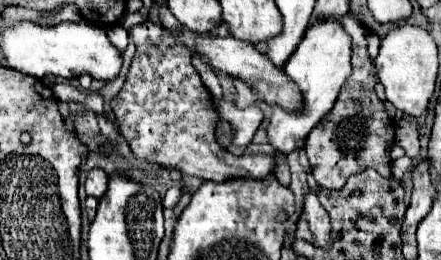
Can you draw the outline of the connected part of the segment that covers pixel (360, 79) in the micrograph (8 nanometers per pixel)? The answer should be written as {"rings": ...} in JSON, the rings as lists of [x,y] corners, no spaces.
{"rings":[[[344,16],[342,22],[344,30],[352,38],[352,76],[344,82],[344,88],[340,90],[340,96],[328,116],[324,116],[322,122],[308,134],[304,146],[312,176],[320,188],[342,188],[350,176],[350,170],[374,168],[382,176],[392,176],[390,150],[396,142],[394,122],[374,92],[372,60],[366,52],[366,30],[352,16]]]}

